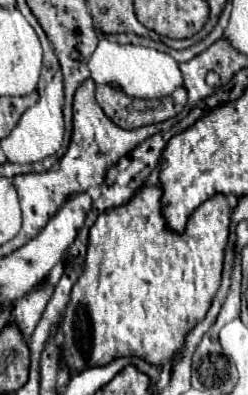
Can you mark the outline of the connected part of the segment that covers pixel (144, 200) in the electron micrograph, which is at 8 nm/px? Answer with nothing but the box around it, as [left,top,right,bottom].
[61,187,231,373]

